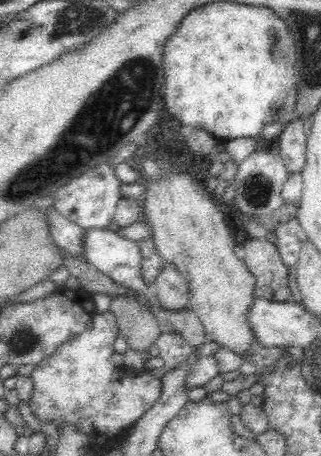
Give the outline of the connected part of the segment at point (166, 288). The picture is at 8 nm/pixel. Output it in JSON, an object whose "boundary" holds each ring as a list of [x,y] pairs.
{"boundary":[[[164,262],[162,271],[159,272],[157,280],[155,280],[151,287],[158,303],[164,309],[187,309],[191,296],[188,282],[173,265]]]}

